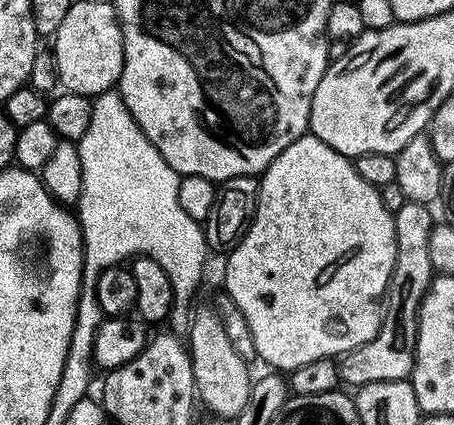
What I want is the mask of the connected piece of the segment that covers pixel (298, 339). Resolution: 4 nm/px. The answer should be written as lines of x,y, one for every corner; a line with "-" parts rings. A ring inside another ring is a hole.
312,135
295,139
265,168
259,181
257,210
251,227
232,253
228,254
226,260
229,262
225,265
225,289
229,292
226,293
228,298
237,304
237,309
247,319
247,327
251,327
251,339
255,343
258,358
262,362
265,360
269,367
277,371
292,371
303,367
303,363
311,363
315,359
324,357
337,359
350,353
355,347
367,343
381,330
383,324
381,296
384,295
385,288
390,288
397,258
393,213
385,206
381,193
382,190
378,186
367,183
367,179
359,175
356,164
350,158
344,157
342,153

